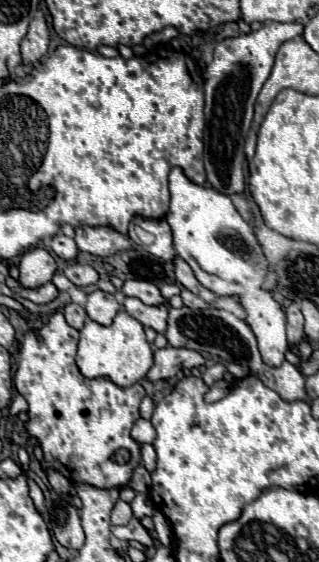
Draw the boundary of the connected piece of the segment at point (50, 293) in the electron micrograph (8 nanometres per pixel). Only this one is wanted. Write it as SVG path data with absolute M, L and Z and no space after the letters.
M46 283L46 285L38 287L38 289L28 289L28 287L20 289L20 295L22 297L26 297L26 299L30 299L34 303L40 303L40 305L52 301L56 297L56 293L58 293L58 289L52 283Z

